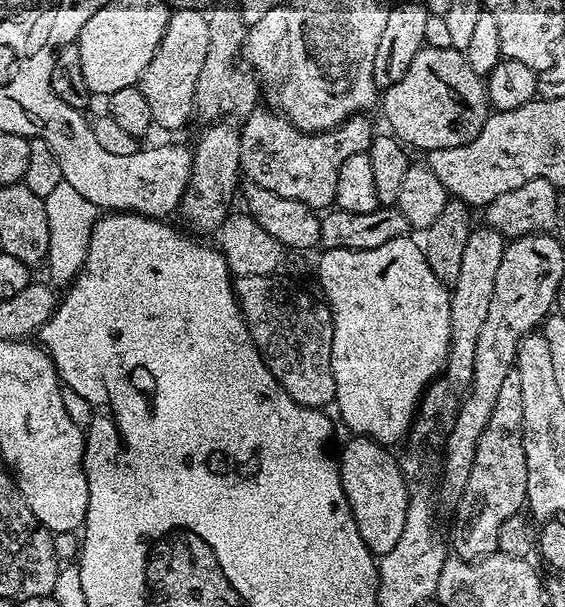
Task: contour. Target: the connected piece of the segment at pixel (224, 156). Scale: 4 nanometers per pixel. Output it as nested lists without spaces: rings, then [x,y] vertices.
[[[217,121],[203,128],[205,131],[192,151],[192,176],[180,199],[178,215],[184,218],[183,226],[200,237],[208,237],[219,231],[222,221],[233,206],[232,198],[235,195],[237,198],[238,184],[242,179],[240,133],[235,126],[232,128],[228,123],[231,122]]]

